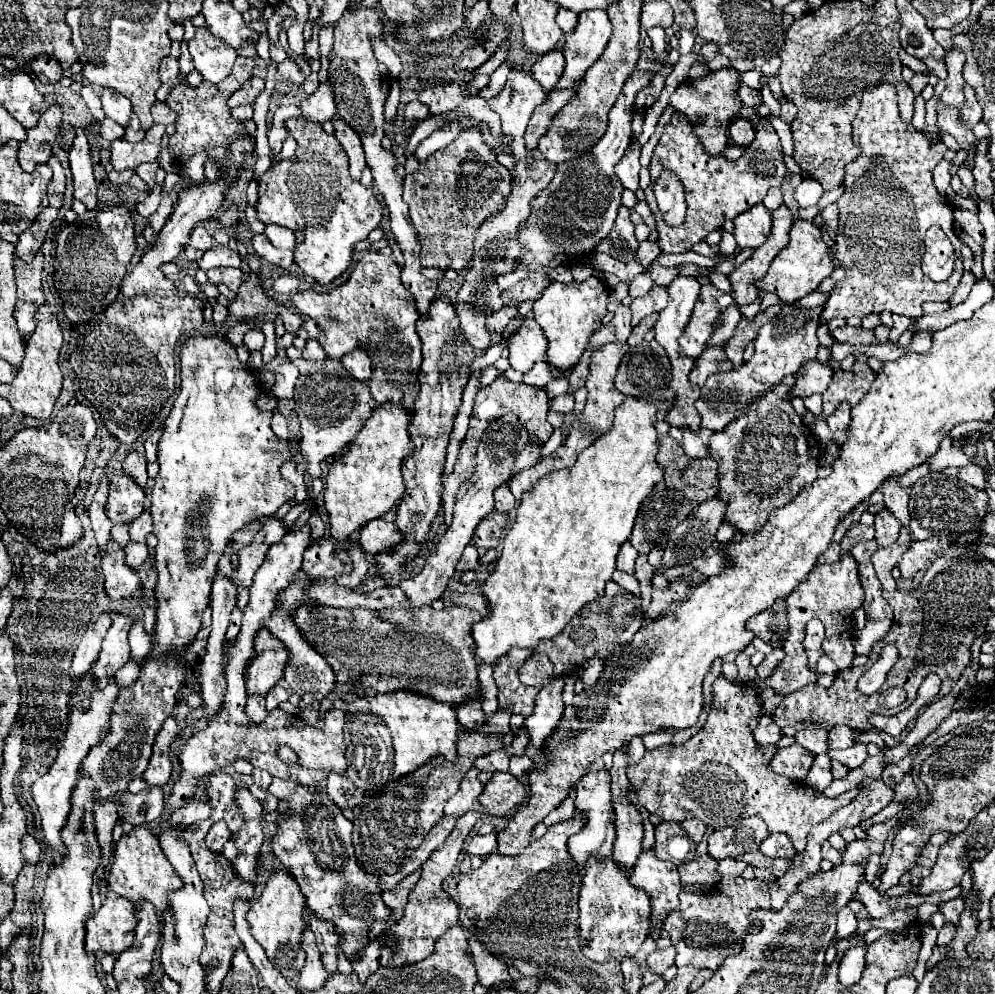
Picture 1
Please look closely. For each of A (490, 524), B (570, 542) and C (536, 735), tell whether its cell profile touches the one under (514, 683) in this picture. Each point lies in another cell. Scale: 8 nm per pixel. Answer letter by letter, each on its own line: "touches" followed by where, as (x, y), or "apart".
A: apart
B: touches (503, 655)
C: touches (533, 703)

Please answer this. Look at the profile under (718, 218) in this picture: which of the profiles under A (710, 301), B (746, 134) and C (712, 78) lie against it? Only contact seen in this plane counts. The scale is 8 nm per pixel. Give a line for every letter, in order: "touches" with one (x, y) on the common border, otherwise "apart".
A: apart
B: touches (753, 139)
C: touches (696, 136)

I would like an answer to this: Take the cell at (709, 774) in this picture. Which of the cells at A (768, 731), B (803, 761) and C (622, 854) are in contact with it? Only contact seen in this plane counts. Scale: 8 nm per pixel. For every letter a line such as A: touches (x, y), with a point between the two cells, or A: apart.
A: touches (758, 744)
B: touches (780, 774)
C: touches (627, 775)

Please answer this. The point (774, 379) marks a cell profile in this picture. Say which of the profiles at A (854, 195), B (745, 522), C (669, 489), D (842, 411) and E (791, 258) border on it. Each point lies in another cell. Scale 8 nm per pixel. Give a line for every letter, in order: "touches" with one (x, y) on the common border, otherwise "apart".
A: touches (823, 308)
B: touches (753, 402)
C: apart
D: apart
E: touches (799, 299)

